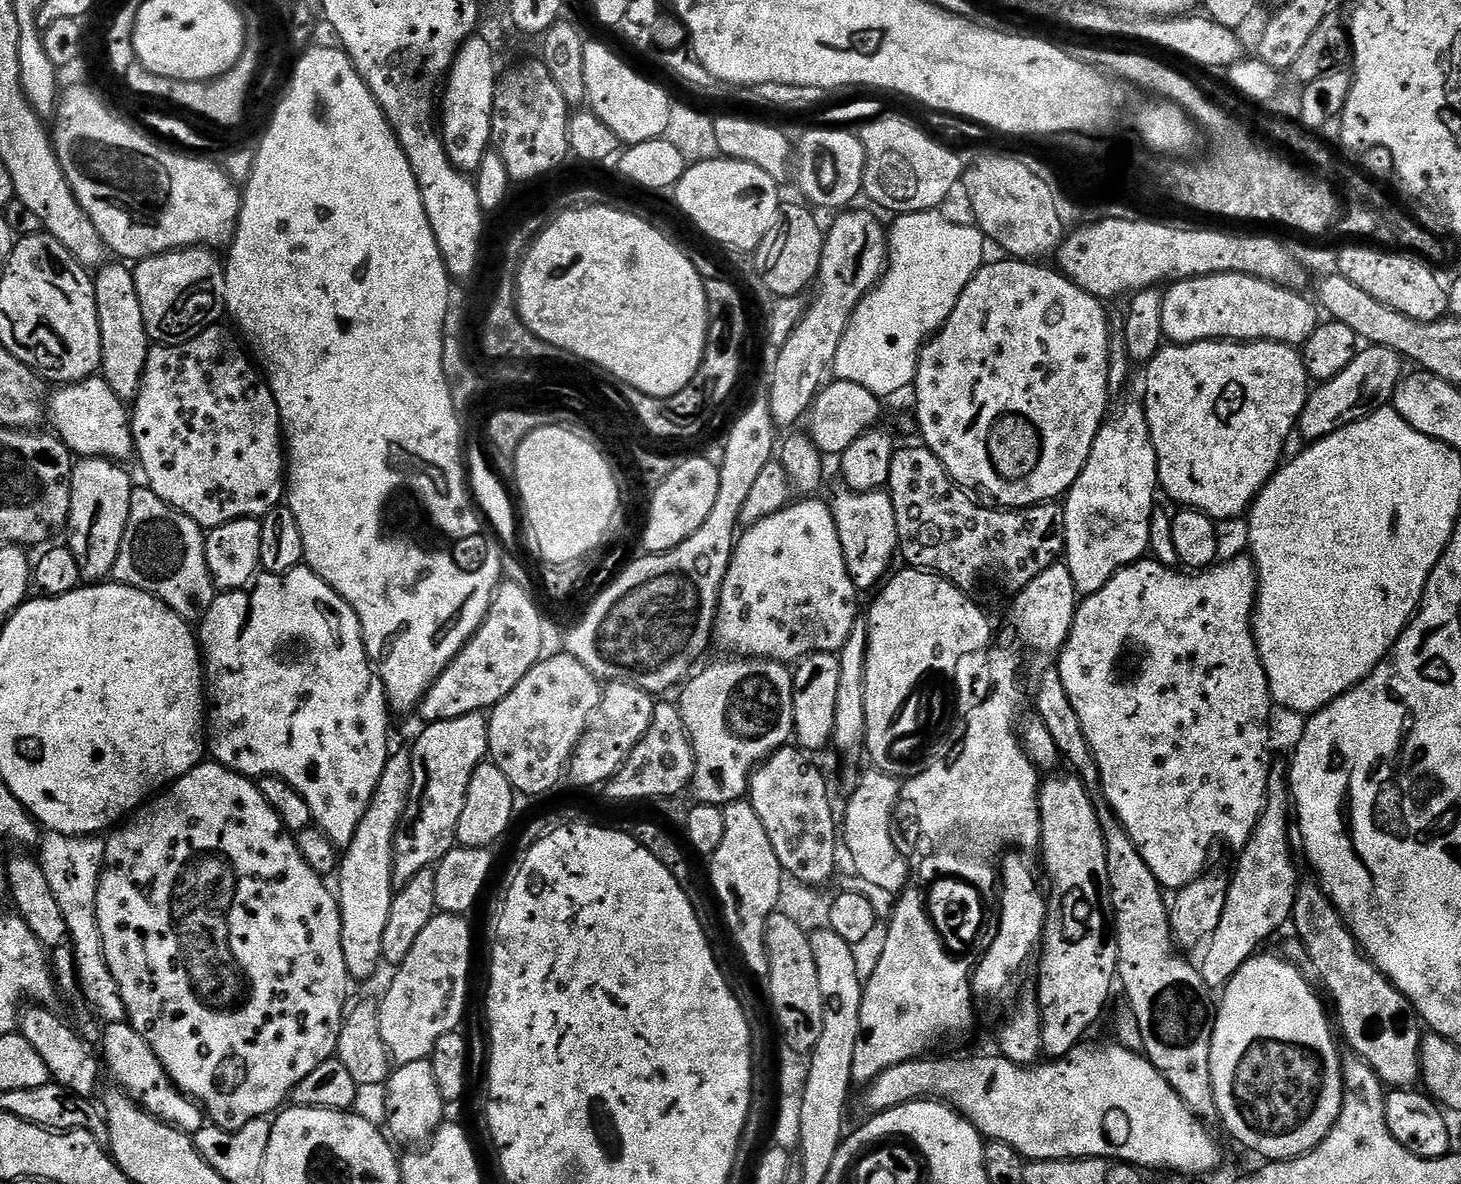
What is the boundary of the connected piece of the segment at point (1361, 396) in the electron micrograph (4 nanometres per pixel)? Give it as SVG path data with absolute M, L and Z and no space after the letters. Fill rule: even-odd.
M1375 346L1361 347L1350 366L1342 370L1342 374L1323 381L1309 391L1308 401L1298 421L1298 432L1305 436L1305 441L1320 440L1347 424L1361 420L1377 408L1385 407L1396 395L1396 388L1406 372L1404 367L1405 361L1394 350Z

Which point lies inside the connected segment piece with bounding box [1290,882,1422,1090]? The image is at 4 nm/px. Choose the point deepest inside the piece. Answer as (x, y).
(1378, 1022)

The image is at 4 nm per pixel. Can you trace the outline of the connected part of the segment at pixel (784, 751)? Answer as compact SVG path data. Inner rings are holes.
M799 746L777 748L768 759L756 765L746 796L752 801L758 818L762 818L762 826L770 834L770 846L774 846L774 854L778 854L784 871L806 884L823 886L836 870L838 816L832 813L828 784L811 759L815 760Z

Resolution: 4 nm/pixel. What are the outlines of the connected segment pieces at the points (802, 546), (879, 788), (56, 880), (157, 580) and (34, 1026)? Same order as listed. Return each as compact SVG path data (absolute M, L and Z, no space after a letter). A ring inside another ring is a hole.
M800 498L787 506L780 508L777 512L770 512L767 516L760 517L754 524L747 525L739 533L736 546L732 550L732 557L728 563L728 569L724 575L724 581L720 587L720 600L716 606L716 622L714 625L714 636L724 648L733 648L736 654L747 654L750 656L762 656L769 660L781 662L799 662L811 652L834 652L839 653L841 646L850 638L850 630L854 630L856 621L861 615L862 608L856 605L858 589L846 570L846 558L842 554L842 542L838 538L836 523L832 517L832 509L827 503L824 504L820 498Z
M865 771L858 786L847 793L848 805L842 812L842 848L852 859L855 875L861 876L881 889L899 894L909 885L910 865L900 850L892 830L892 811L896 808L901 781L893 773Z
M48 832L42 840L42 849L44 848L42 863L45 874L50 878L50 890L54 890L54 898L58 898L62 914L66 914L70 940L76 953L79 987L82 992L84 988L89 1002L93 1004L91 1007L100 1008L108 1024L119 1024L126 1016L124 1003L122 994L114 982L114 974L110 974L110 966L106 962L96 913L100 871L104 869L104 846L105 841L100 838Z
M137 487L132 494L130 518L126 522L120 553L110 573L111 579L117 584L133 584L151 596L157 596L163 604L173 608L185 620L195 621L203 617L218 595L218 589L213 584L212 575L206 566L205 535L205 529L195 524L186 514L162 502L162 498L158 498L158 494L154 494L151 488Z
M48 1006L28 1007L21 1011L18 1032L26 1038L26 1042L30 1042L30 1046L34 1046L34 1050L38 1050L42 1062L46 1062L49 1077L63 1088L68 1088L80 1096L95 1097L96 1079L100 1076L100 1070L102 1074L97 1049L95 1052L92 1049L93 1045L85 1040L77 1029L75 1032L58 1013L51 1012Z

